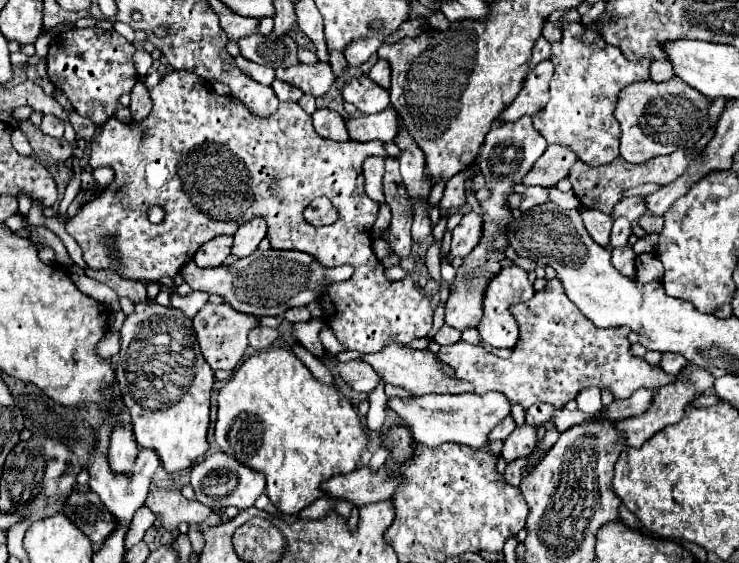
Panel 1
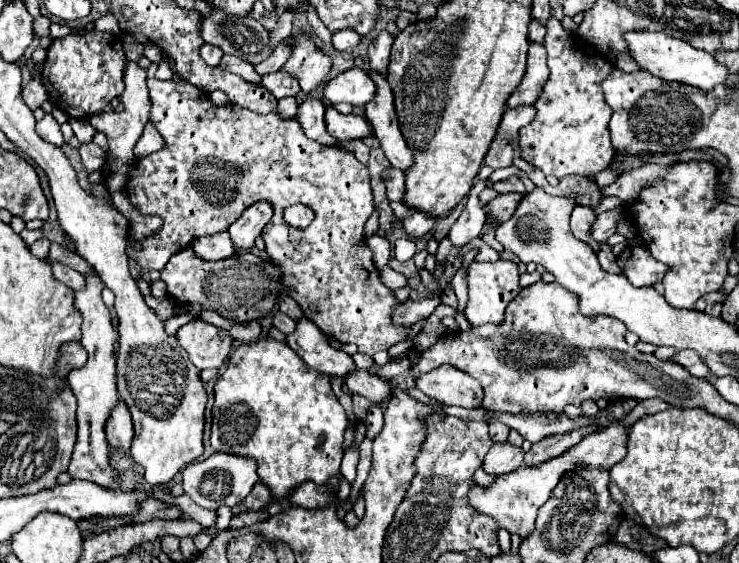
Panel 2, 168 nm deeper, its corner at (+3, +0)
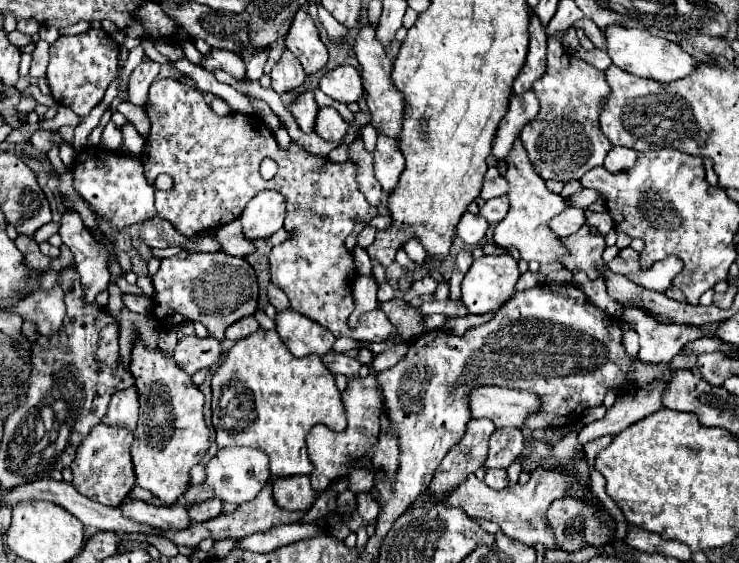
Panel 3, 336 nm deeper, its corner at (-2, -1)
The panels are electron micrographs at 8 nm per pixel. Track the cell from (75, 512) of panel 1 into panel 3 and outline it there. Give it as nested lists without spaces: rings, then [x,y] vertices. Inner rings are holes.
[[[220,499],[204,501],[204,503],[198,503],[198,505],[192,505],[188,511],[190,511],[190,519],[192,519],[194,523],[210,521],[210,519],[222,515],[222,501],[220,501]]]

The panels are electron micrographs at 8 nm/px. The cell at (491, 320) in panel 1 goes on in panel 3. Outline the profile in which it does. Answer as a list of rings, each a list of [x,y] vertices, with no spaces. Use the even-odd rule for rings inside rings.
[[[482,255],[474,259],[470,271],[466,273],[462,281],[462,303],[468,307],[470,313],[482,315],[492,309],[498,309],[504,305],[506,299],[514,295],[514,285],[520,277],[518,263],[510,255]]]

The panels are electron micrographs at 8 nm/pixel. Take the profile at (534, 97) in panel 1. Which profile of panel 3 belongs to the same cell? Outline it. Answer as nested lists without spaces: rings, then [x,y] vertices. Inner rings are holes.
[[[532,13],[530,15],[530,45],[528,45],[528,55],[526,55],[526,63],[522,67],[522,71],[518,73],[518,77],[512,83],[514,93],[524,93],[528,89],[532,89],[532,83],[536,79],[542,77],[542,73],[546,71],[546,33],[544,27],[540,23],[540,19]]]

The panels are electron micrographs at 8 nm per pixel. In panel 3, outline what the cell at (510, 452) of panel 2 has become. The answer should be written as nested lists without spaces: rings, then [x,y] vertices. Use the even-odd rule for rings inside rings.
[[[492,469],[492,471],[486,471],[486,477],[484,477],[484,483],[492,489],[504,489],[508,485],[508,475],[506,475],[506,469]]]

